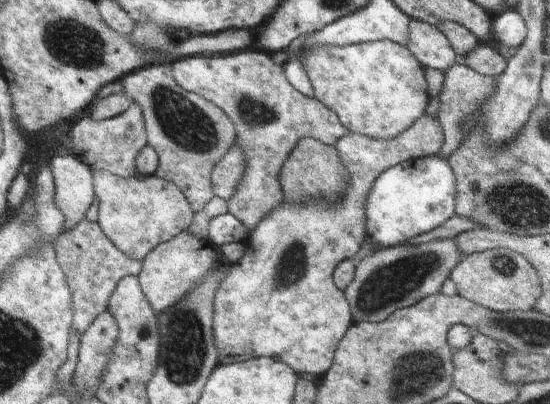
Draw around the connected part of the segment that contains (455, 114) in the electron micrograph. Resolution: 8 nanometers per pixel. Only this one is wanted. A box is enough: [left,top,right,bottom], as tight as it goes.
[437,62,497,160]

